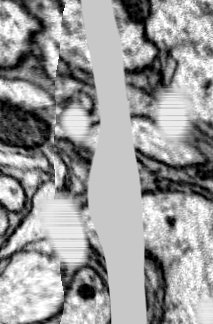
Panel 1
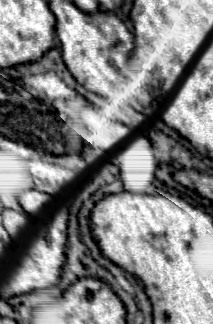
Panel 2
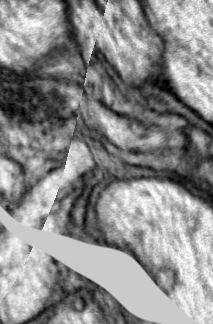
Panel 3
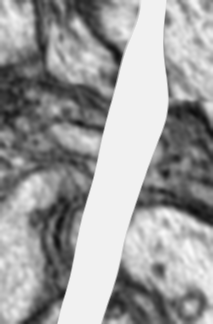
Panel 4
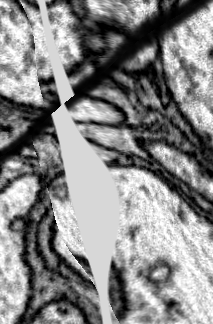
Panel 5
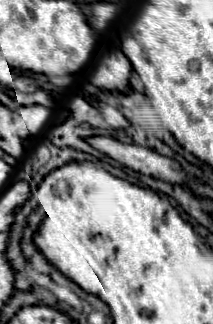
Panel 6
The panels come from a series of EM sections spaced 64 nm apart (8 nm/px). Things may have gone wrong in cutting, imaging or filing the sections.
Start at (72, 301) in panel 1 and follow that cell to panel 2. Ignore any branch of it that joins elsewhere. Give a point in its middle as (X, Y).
(96, 315)

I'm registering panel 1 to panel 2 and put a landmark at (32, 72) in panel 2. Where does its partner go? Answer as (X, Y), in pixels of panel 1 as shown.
(8, 84)

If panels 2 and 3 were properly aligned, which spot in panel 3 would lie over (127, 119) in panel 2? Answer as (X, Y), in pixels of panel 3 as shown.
(129, 109)

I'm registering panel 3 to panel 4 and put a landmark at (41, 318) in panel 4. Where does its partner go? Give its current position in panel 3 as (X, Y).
(42, 318)

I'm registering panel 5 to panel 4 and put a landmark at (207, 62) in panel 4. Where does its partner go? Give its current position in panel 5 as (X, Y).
(206, 27)

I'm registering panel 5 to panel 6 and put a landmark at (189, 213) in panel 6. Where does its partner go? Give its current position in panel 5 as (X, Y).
(202, 211)

